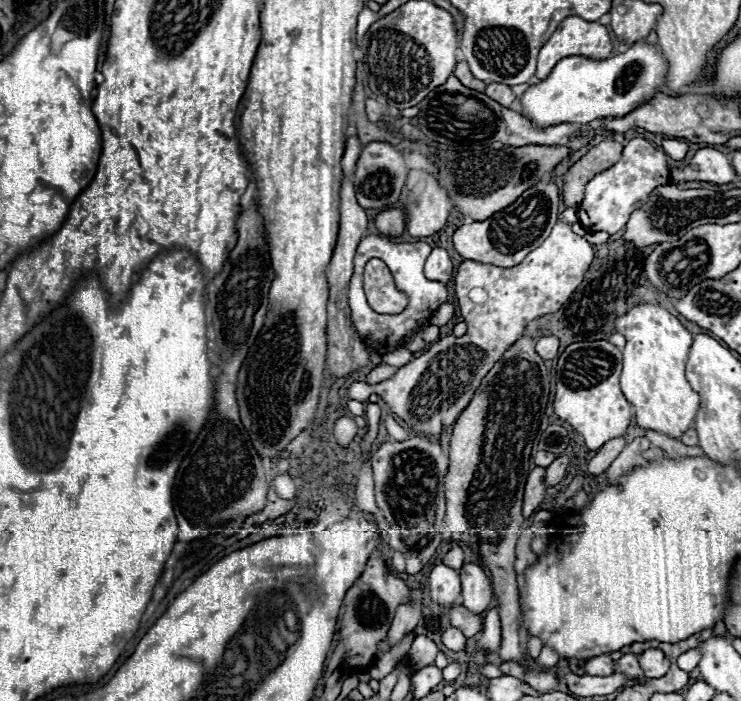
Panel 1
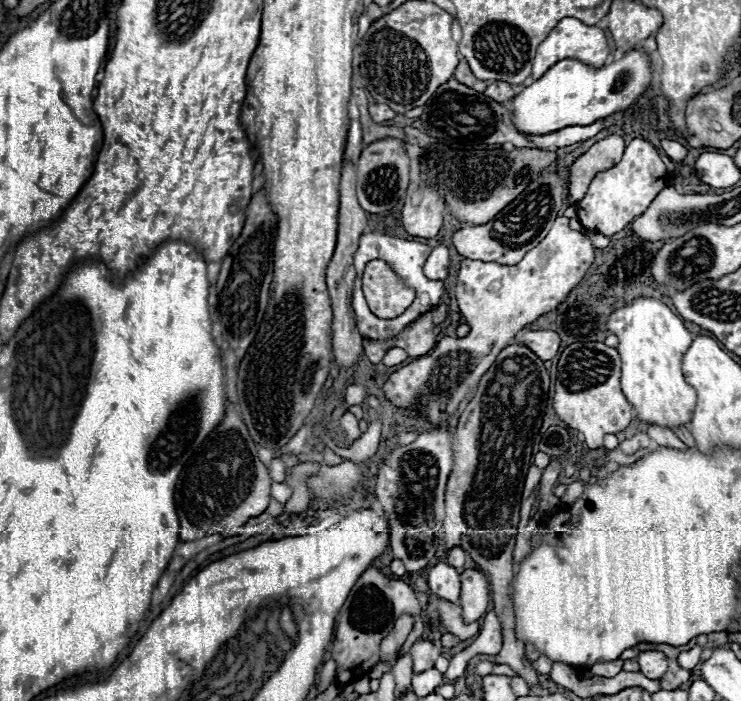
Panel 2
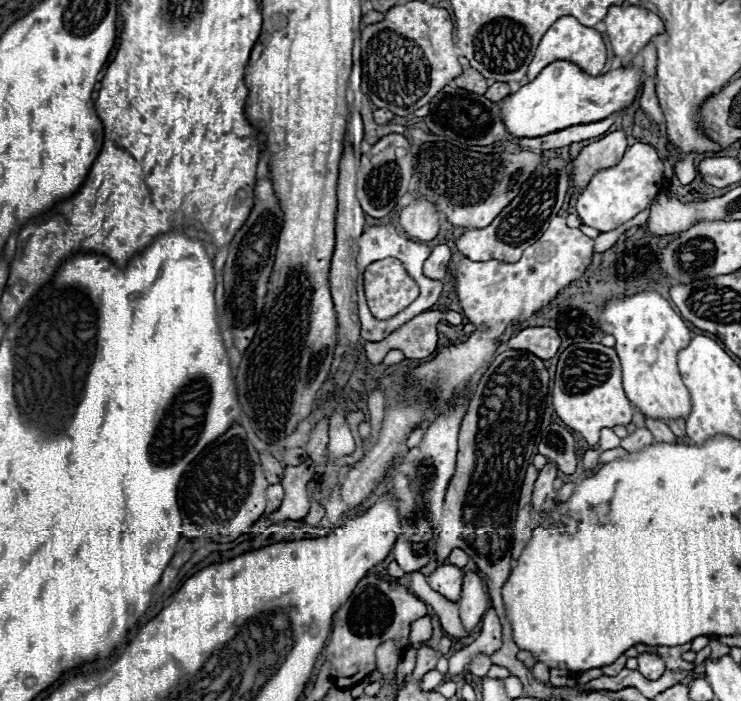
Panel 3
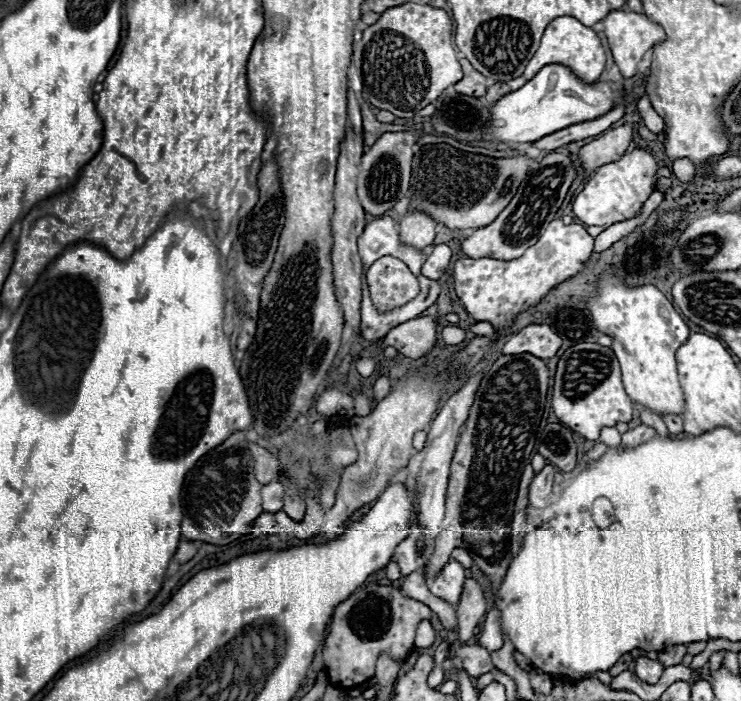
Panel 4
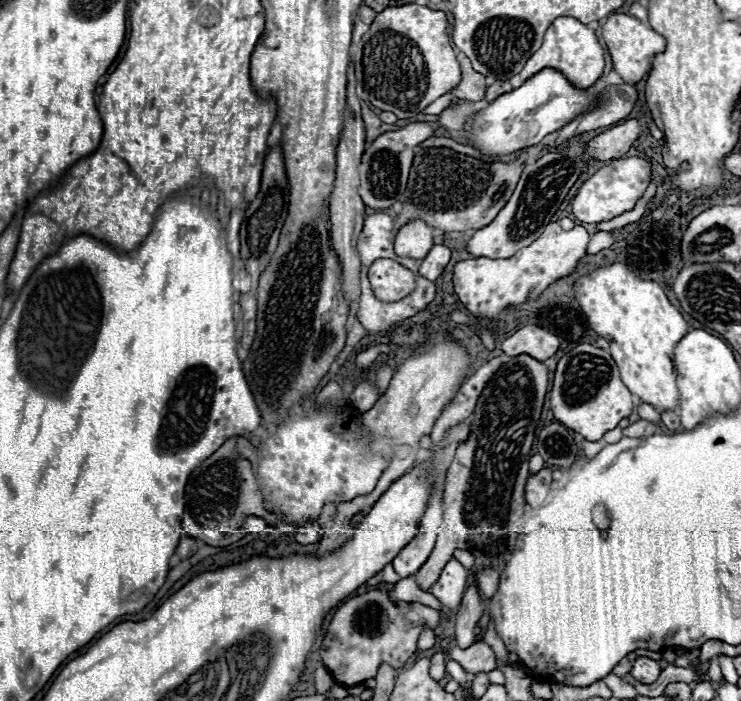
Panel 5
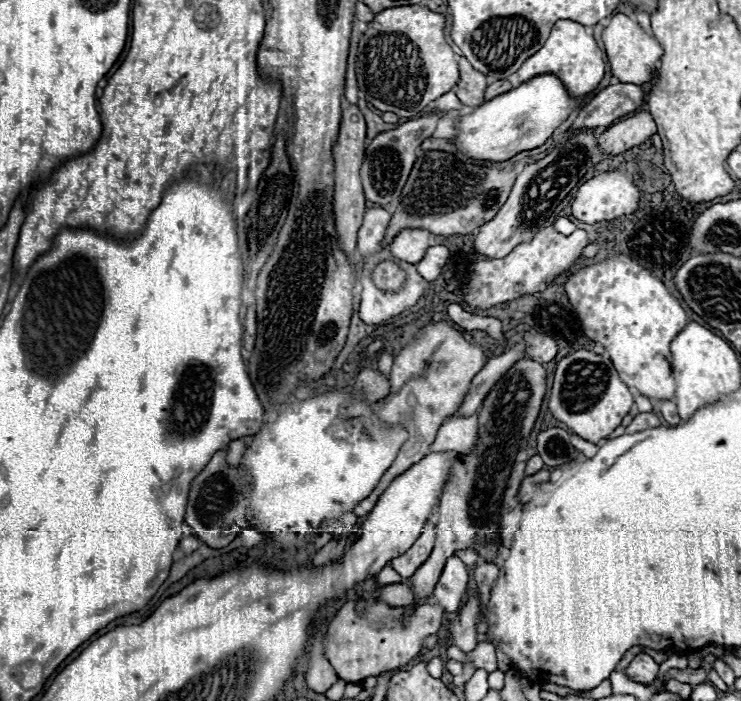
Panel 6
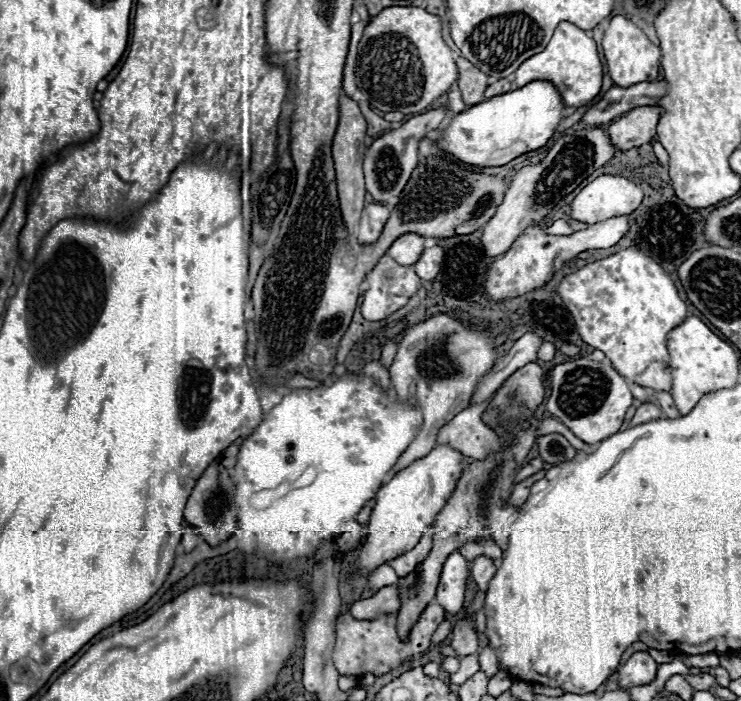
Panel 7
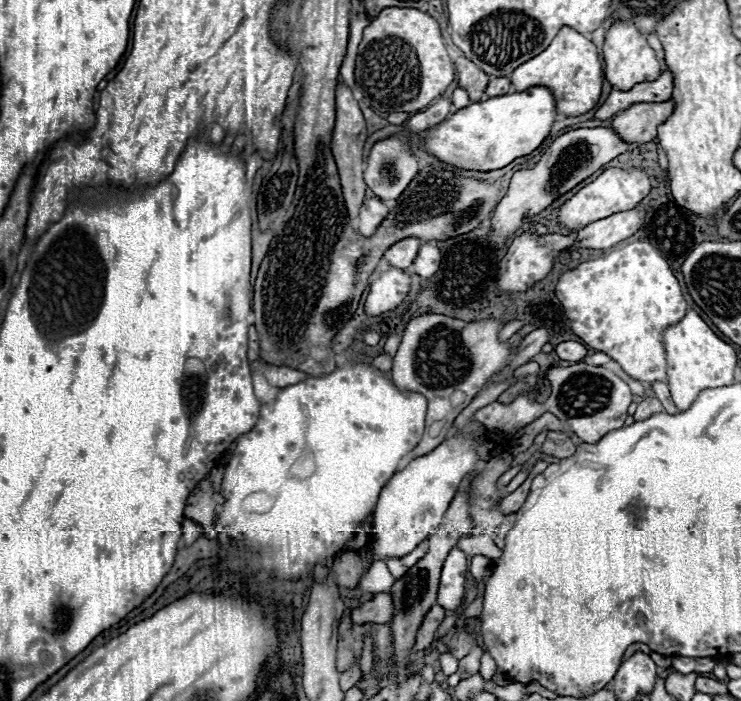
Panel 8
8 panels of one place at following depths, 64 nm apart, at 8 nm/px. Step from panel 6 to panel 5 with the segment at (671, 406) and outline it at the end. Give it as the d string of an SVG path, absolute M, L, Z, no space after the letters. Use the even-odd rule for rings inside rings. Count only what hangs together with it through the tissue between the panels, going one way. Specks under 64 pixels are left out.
M662 410L660 416L662 416L662 422L666 424L668 430L672 430L672 432L680 430L680 416L676 410Z

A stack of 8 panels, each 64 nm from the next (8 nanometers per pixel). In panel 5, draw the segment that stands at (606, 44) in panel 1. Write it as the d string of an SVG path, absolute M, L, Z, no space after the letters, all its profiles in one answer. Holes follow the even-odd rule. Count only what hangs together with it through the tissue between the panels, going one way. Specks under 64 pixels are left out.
M556 18L554 24L548 28L540 50L534 52L530 56L530 60L526 62L526 66L522 68L520 78L528 80L544 68L554 68L554 70L562 72L570 80L570 84L574 84L580 90L590 88L602 76L602 70L604 70L604 50L600 46L594 30L580 24L576 18Z

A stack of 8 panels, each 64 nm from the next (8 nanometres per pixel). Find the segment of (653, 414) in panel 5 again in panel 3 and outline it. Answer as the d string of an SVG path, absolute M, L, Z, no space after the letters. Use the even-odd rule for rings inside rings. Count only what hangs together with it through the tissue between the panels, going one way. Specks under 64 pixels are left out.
M644 418L644 420L646 420L646 428L654 434L656 442L668 442L668 444L676 442L676 436L662 420L656 420L656 418Z

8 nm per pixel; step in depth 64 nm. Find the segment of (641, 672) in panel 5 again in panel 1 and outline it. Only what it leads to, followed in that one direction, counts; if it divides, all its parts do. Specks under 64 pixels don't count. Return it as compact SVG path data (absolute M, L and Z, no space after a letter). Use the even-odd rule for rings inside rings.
M650 648L650 650L642 652L642 654L638 656L638 660L640 660L640 666L642 666L646 678L660 678L660 676L664 676L664 674L668 672L668 668L670 668L670 660L668 660L666 654L664 654L662 650L658 650L658 648Z

